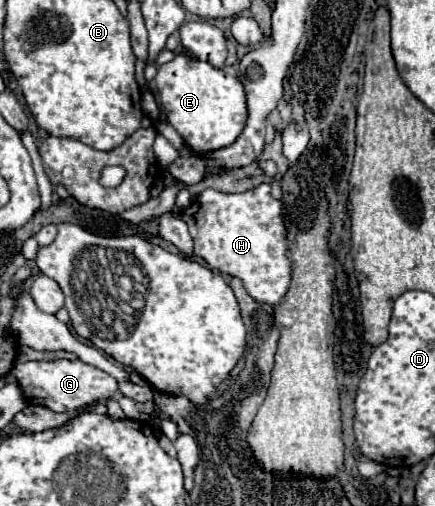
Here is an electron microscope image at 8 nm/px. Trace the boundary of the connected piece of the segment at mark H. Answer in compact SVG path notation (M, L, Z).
M269 182L243 194L223 194L209 188L191 206L173 208L171 214L189 226L195 256L203 258L213 272L239 278L255 302L273 306L287 294L291 284L287 228L283 222L283 204L271 196Z

